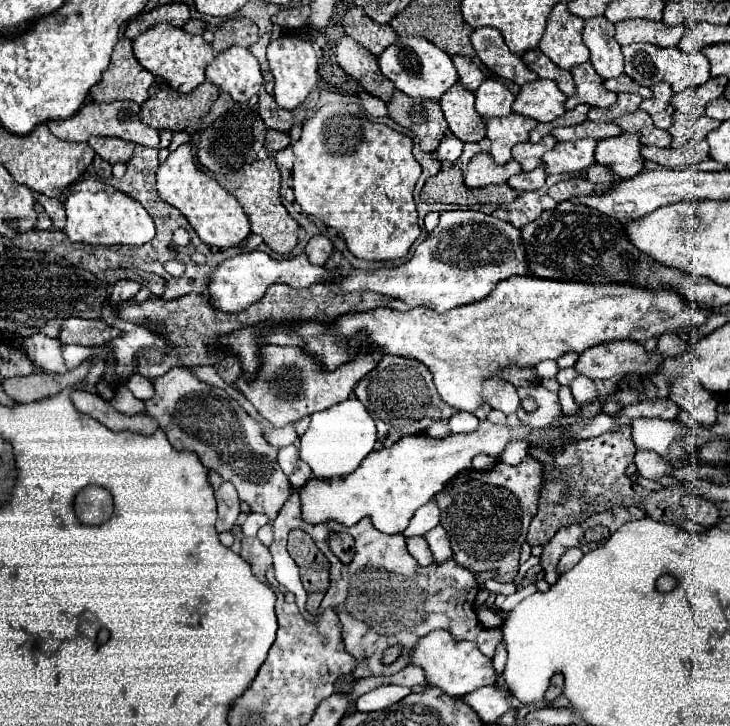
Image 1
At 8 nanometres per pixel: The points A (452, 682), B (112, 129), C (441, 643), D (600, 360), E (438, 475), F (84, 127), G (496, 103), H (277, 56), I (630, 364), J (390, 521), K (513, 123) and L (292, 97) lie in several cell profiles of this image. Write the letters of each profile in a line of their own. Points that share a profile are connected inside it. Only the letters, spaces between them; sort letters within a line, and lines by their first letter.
A C
B F
D I
E J
G
H L
K

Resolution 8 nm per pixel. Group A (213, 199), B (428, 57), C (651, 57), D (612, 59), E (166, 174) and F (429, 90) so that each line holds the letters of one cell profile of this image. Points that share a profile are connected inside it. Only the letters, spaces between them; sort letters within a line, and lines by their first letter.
A E
B F
C
D

